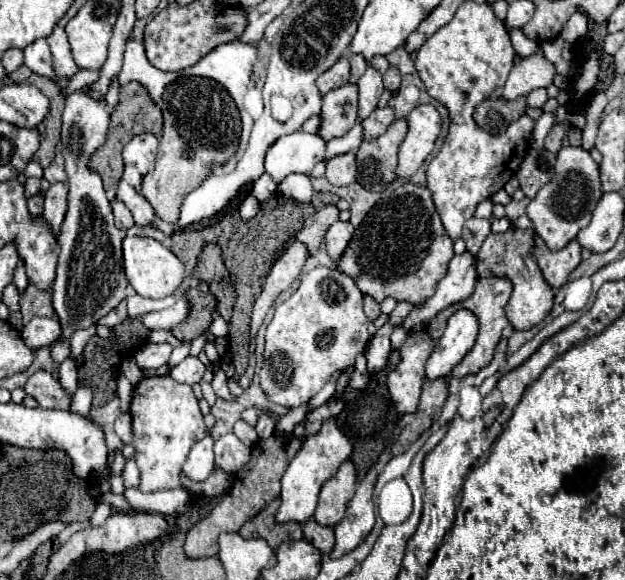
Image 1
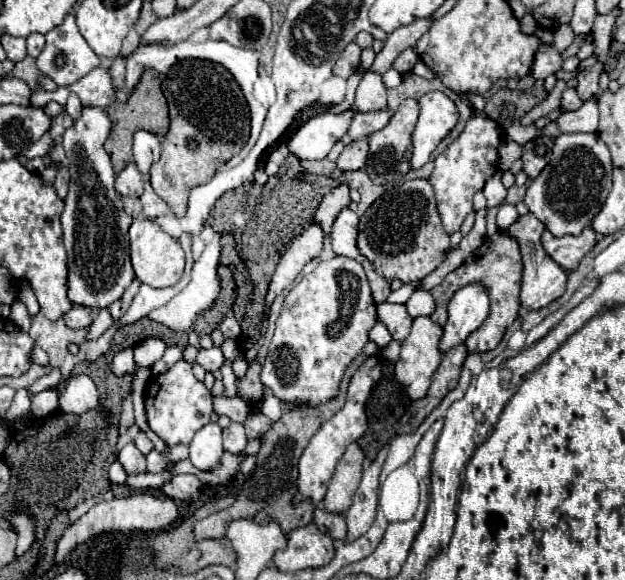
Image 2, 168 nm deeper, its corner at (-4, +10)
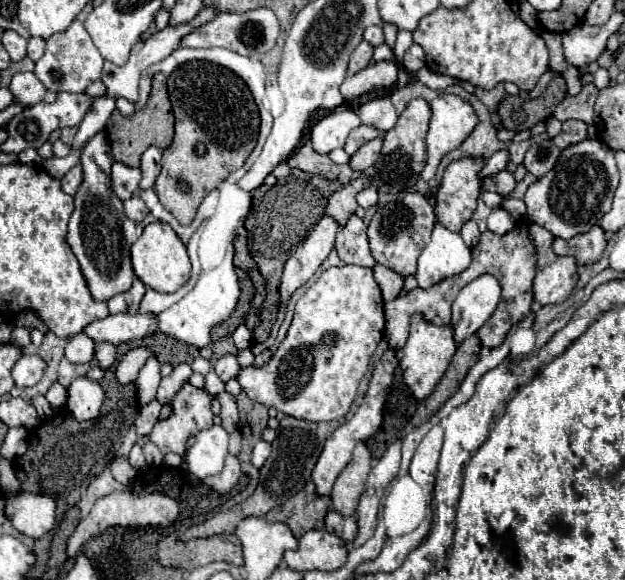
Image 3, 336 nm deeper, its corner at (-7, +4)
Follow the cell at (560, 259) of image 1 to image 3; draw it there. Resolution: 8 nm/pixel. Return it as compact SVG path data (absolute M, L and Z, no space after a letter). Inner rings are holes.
M594 225L588 233L576 235L572 239L554 239L552 245L556 255L572 255L580 265L590 265L596 263L602 257L602 251L606 249L606 239L602 227Z

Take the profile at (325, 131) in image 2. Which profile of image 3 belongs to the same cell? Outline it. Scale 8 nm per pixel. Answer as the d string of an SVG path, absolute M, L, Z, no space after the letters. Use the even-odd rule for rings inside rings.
M342 111L318 121L310 133L310 141L318 153L330 153L344 147L346 137L360 125L360 117L354 111Z

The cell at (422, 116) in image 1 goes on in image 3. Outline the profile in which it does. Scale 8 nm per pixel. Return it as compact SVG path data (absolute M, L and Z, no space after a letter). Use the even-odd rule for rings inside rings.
M438 95L430 101L432 121L426 137L428 161L422 171L422 179L430 181L442 157L462 145L462 141L474 131L478 117L472 105L458 95Z

